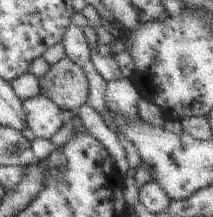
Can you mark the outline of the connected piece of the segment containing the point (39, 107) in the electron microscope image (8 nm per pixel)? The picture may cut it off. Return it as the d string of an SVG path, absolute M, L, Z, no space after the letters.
M41 93L23 102L26 125L36 137L51 139L63 125L64 113Z

